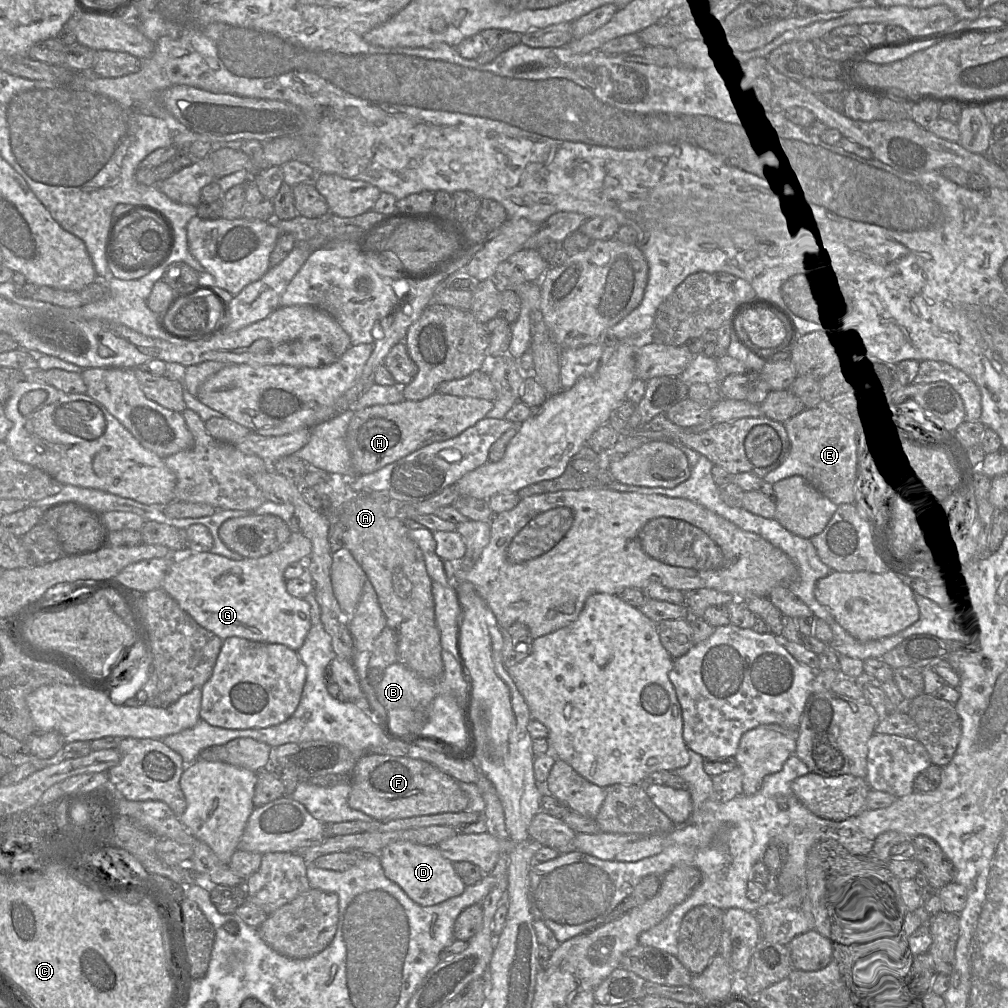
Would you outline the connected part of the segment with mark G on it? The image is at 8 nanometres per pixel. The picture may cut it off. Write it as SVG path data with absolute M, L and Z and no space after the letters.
M293 531L278 550L259 558L232 560L212 552L187 552L174 557L174 563L165 576L161 588L166 591L195 621L222 640L241 637L248 640L283 644L299 650L311 627L310 605L302 598L288 593L285 569L292 563L306 561L312 551L312 542L302 532Z

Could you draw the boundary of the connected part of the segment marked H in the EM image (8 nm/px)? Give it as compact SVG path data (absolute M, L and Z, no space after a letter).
M435 392L421 401L374 405L354 412L346 432L346 445L354 470L369 474L434 442L460 435L494 408L494 401Z

